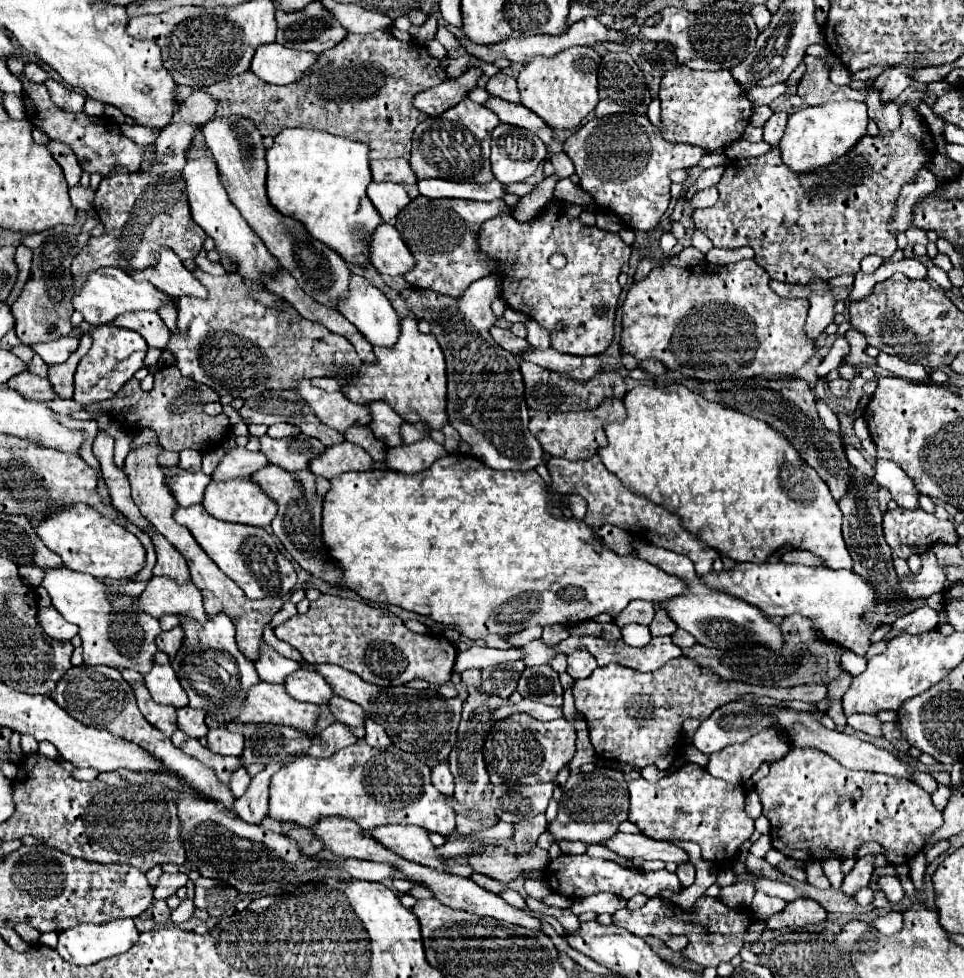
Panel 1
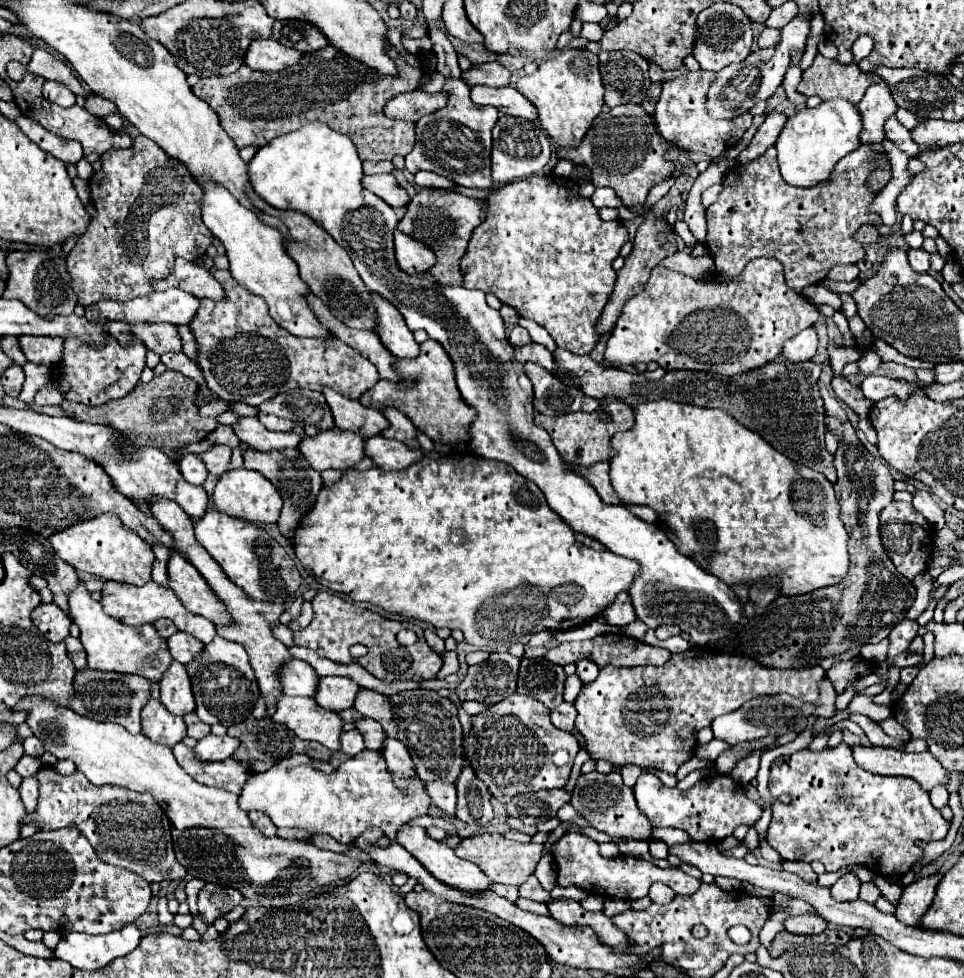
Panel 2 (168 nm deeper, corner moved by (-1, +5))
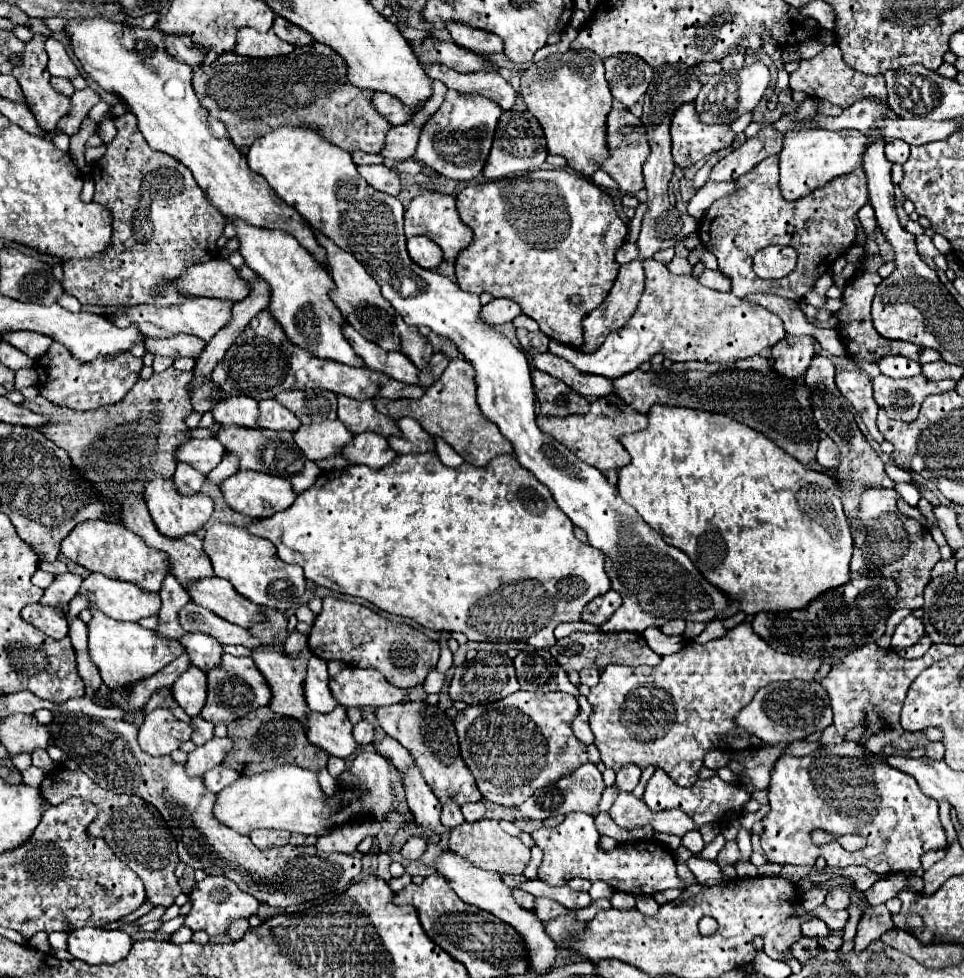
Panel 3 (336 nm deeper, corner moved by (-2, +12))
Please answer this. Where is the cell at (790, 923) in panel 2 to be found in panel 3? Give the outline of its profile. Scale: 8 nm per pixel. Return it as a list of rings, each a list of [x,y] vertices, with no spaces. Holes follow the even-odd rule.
[[[813,917],[813,919],[807,919],[807,921],[801,925],[801,933],[803,933],[805,937],[827,937],[827,935],[829,935],[829,927],[827,927],[821,919]]]

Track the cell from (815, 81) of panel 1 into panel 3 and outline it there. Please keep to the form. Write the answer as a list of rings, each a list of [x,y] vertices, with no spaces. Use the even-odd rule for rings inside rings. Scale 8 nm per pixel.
[[[827,45],[819,55],[811,57],[811,59],[801,59],[799,69],[791,73],[791,89],[793,91],[805,91],[809,97],[823,97],[829,103],[839,105],[841,109],[847,109],[857,99],[863,99],[869,95],[873,95],[881,101],[887,99],[883,75],[863,75],[863,73],[847,67],[837,45]]]

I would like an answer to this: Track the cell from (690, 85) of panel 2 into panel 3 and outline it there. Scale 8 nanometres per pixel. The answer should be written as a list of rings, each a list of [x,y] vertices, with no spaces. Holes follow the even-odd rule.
[[[695,101],[683,103],[671,119],[673,161],[679,167],[691,167],[703,157],[731,147],[735,133],[729,125],[707,125],[695,111]]]

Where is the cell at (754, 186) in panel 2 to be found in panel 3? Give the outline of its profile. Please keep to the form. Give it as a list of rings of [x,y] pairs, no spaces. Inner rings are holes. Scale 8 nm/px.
[[[771,155],[755,165],[747,175],[741,175],[735,181],[735,193],[717,199],[709,207],[705,219],[699,223],[697,235],[703,241],[703,247],[717,257],[719,269],[733,281],[733,295],[747,297],[751,293],[771,293],[801,301],[803,295],[813,289],[815,281],[833,267],[835,259],[855,245],[855,215],[869,201],[869,197],[863,171],[859,169],[851,175],[833,179],[795,203],[787,203],[779,191],[777,165],[779,155]],[[767,245],[789,245],[799,253],[795,271],[775,285],[765,285],[765,281],[759,279],[751,267],[753,255]]]

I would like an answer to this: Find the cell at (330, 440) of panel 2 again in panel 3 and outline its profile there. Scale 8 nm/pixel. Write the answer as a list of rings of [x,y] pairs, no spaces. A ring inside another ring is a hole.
[[[339,419],[323,421],[313,425],[301,425],[295,433],[295,443],[311,461],[341,455],[343,447],[353,441],[353,433],[343,427]]]

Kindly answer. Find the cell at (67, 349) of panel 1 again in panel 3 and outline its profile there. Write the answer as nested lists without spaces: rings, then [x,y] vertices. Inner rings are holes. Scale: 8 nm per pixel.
[[[11,331],[11,333],[3,333],[3,339],[7,343],[11,343],[13,347],[17,347],[19,351],[27,353],[33,361],[39,359],[41,355],[47,353],[47,347],[51,347],[51,339],[47,335],[41,333],[29,333],[29,331]]]

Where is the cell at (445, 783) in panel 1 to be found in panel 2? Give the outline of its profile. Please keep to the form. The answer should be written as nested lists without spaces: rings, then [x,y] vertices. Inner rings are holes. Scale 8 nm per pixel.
[[[430,782],[426,784],[426,792],[432,800],[432,806],[440,808],[444,816],[452,818],[456,814],[456,788],[444,782]]]

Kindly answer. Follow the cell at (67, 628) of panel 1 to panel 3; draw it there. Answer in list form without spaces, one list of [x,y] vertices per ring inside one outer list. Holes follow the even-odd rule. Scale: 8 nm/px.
[[[31,603],[23,609],[23,619],[31,625],[35,625],[39,631],[53,639],[67,637],[67,619],[61,613],[59,607],[43,605],[43,603]]]

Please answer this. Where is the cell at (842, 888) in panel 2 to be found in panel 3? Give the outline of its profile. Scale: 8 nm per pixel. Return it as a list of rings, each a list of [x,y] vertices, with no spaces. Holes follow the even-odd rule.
[[[833,887],[825,897],[825,905],[829,909],[847,909],[849,903],[851,903],[849,893],[843,887]]]

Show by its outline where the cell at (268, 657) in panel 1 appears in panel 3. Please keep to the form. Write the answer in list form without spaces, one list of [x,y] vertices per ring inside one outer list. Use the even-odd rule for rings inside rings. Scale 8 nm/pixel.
[[[311,657],[307,665],[307,675],[303,683],[303,693],[305,701],[313,711],[319,713],[329,713],[331,709],[337,707],[337,701],[331,697],[331,691],[327,687],[329,683],[329,673],[327,673],[327,661],[319,657]]]

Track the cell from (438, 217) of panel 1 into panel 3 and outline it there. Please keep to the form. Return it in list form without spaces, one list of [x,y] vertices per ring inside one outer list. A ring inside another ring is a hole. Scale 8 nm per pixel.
[[[437,191],[421,193],[409,203],[409,209],[405,211],[405,235],[407,237],[413,237],[413,235],[429,237],[443,249],[443,259],[449,263],[453,263],[459,251],[467,249],[467,245],[471,245],[473,241],[473,231],[465,223],[461,223],[461,217],[457,213],[455,195],[443,195]]]

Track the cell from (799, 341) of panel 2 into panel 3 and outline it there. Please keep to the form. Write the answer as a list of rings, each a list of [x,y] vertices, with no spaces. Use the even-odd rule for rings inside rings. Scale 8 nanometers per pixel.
[[[787,335],[771,349],[771,367],[785,377],[799,377],[811,365],[815,357],[815,337],[811,335]]]

